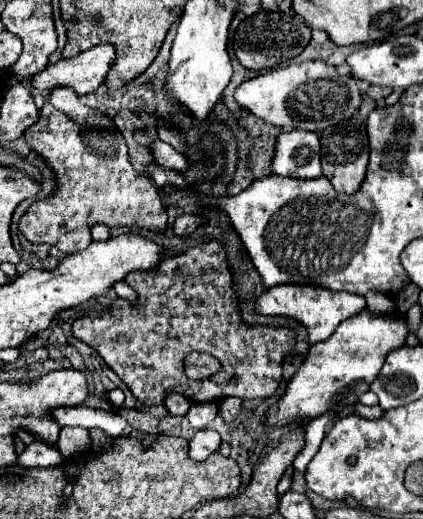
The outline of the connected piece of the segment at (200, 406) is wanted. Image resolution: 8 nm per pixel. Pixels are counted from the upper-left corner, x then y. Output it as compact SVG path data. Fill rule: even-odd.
M215 401L209 403L192 403L187 419L191 423L191 427L195 429L205 429L217 415L217 404Z

